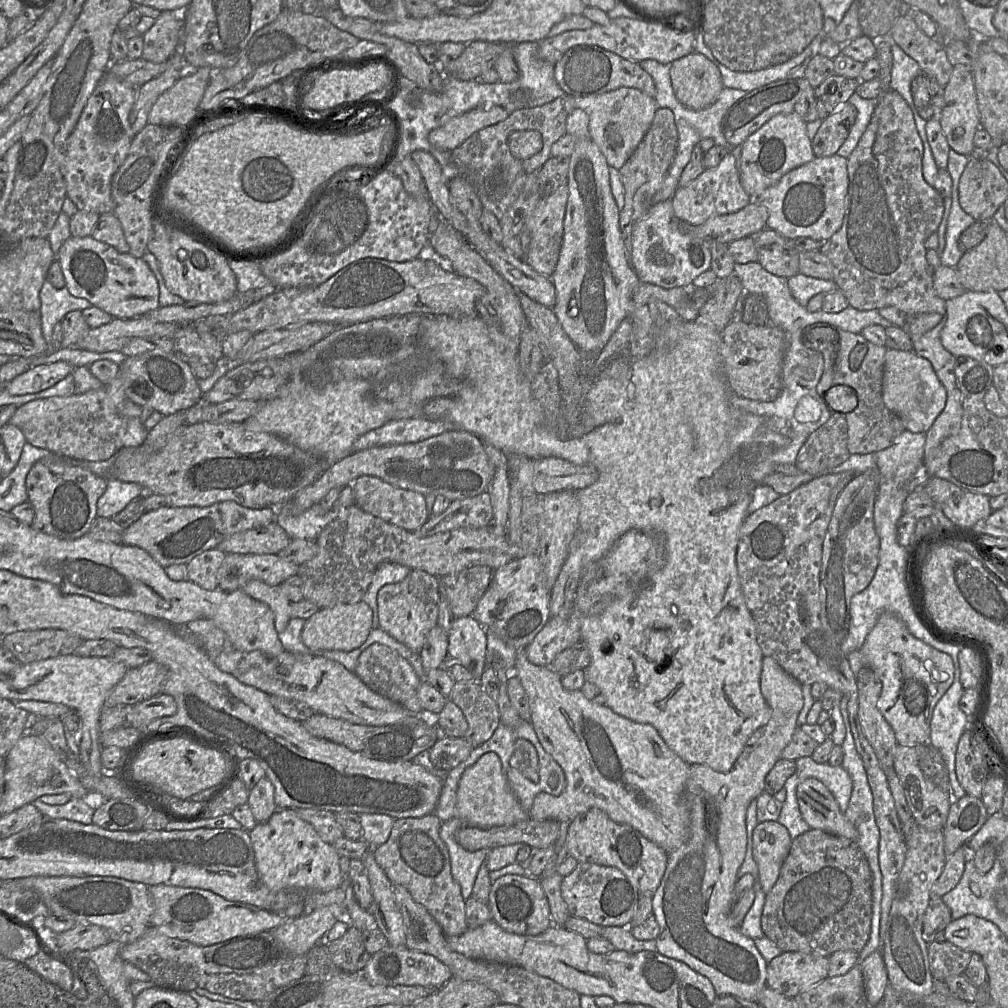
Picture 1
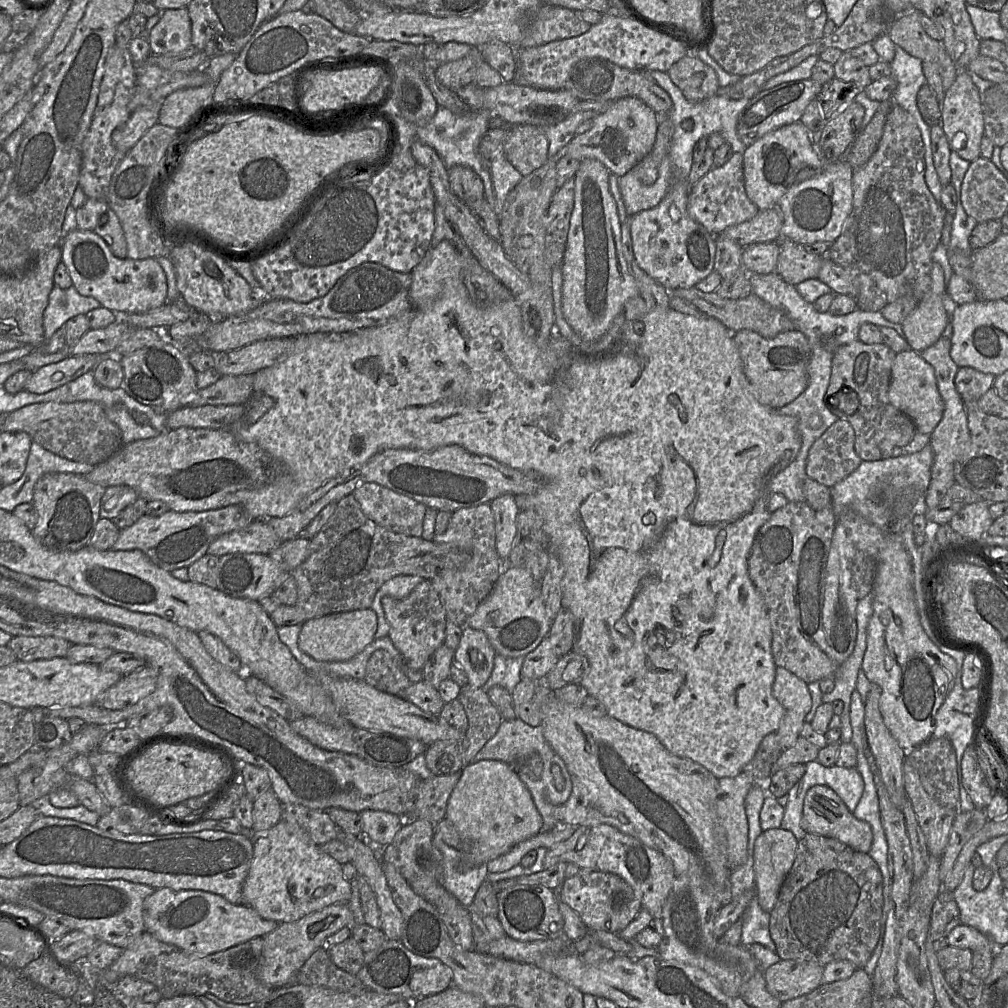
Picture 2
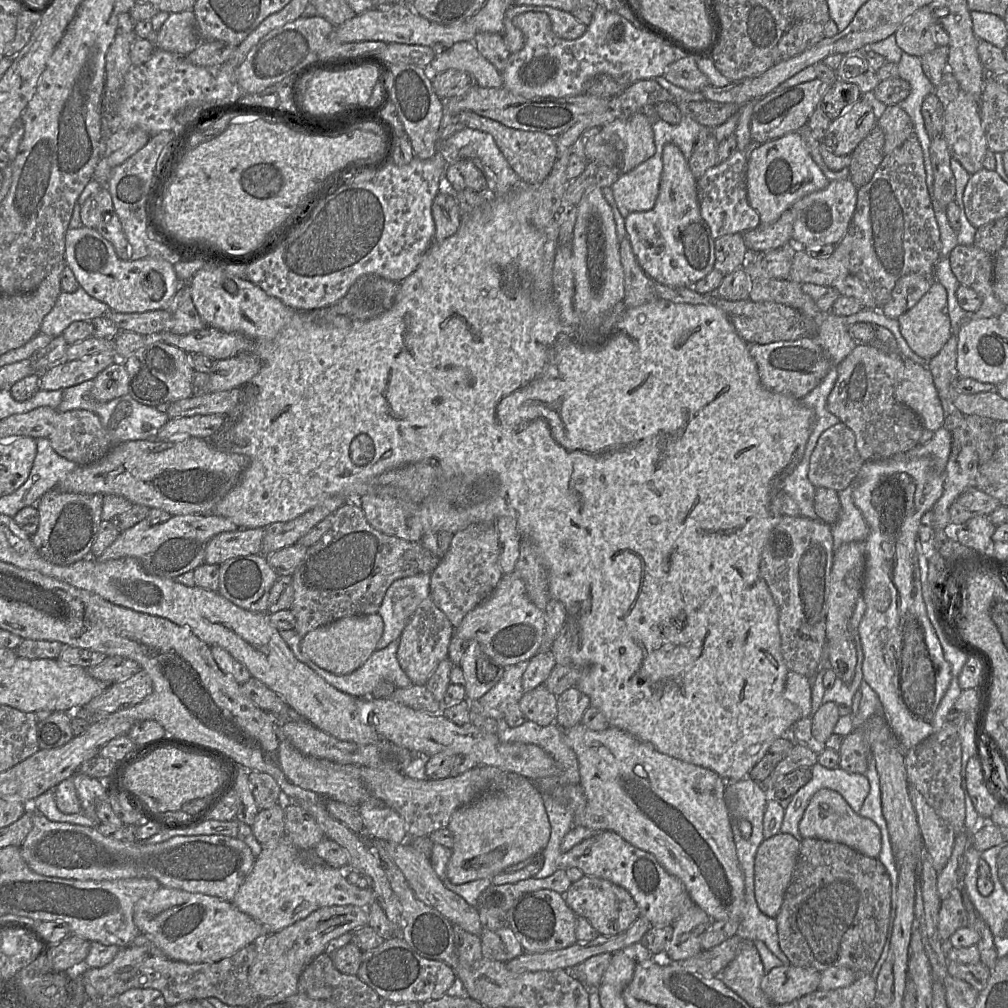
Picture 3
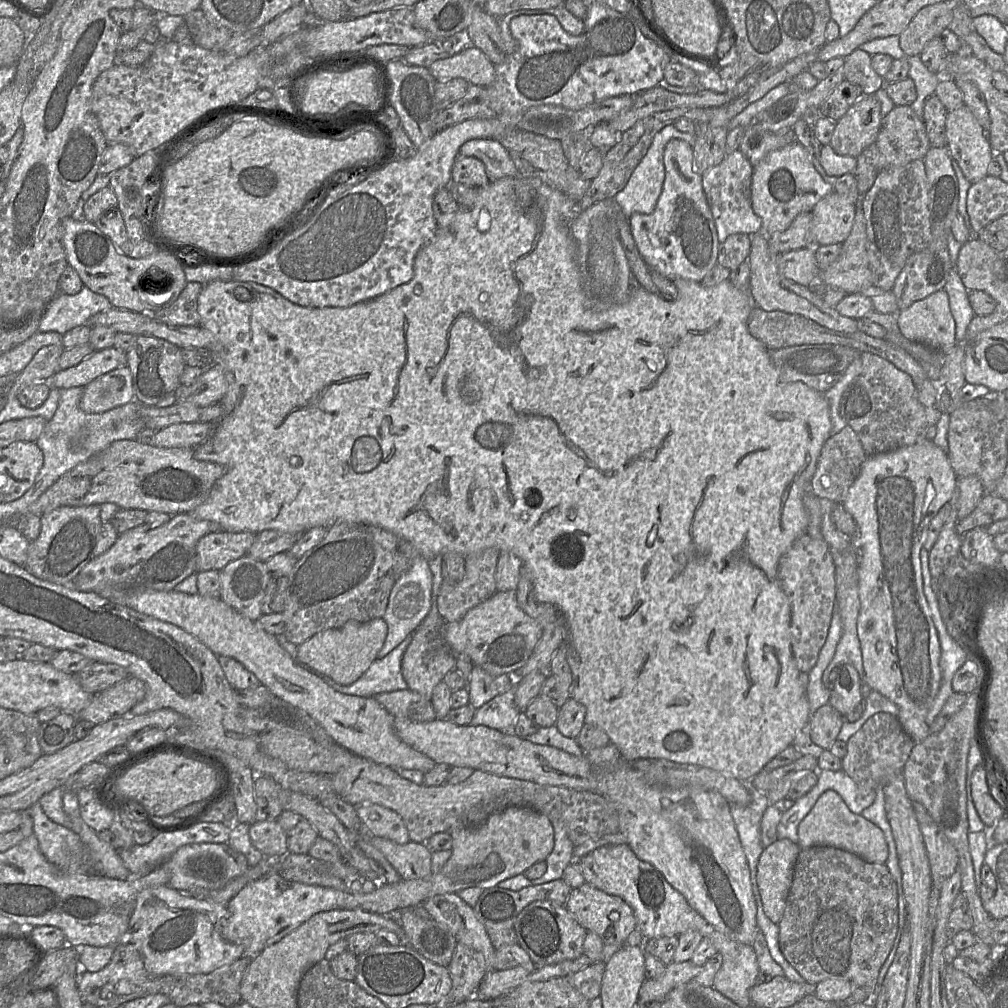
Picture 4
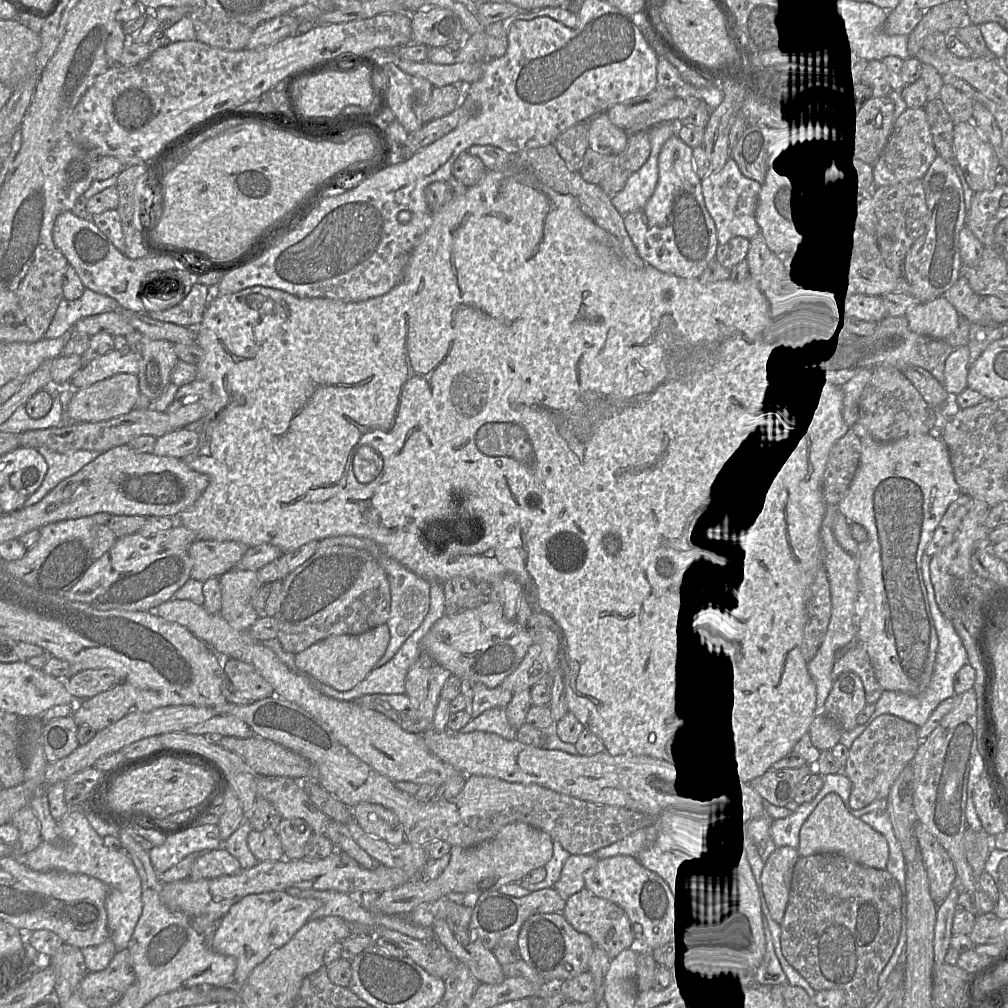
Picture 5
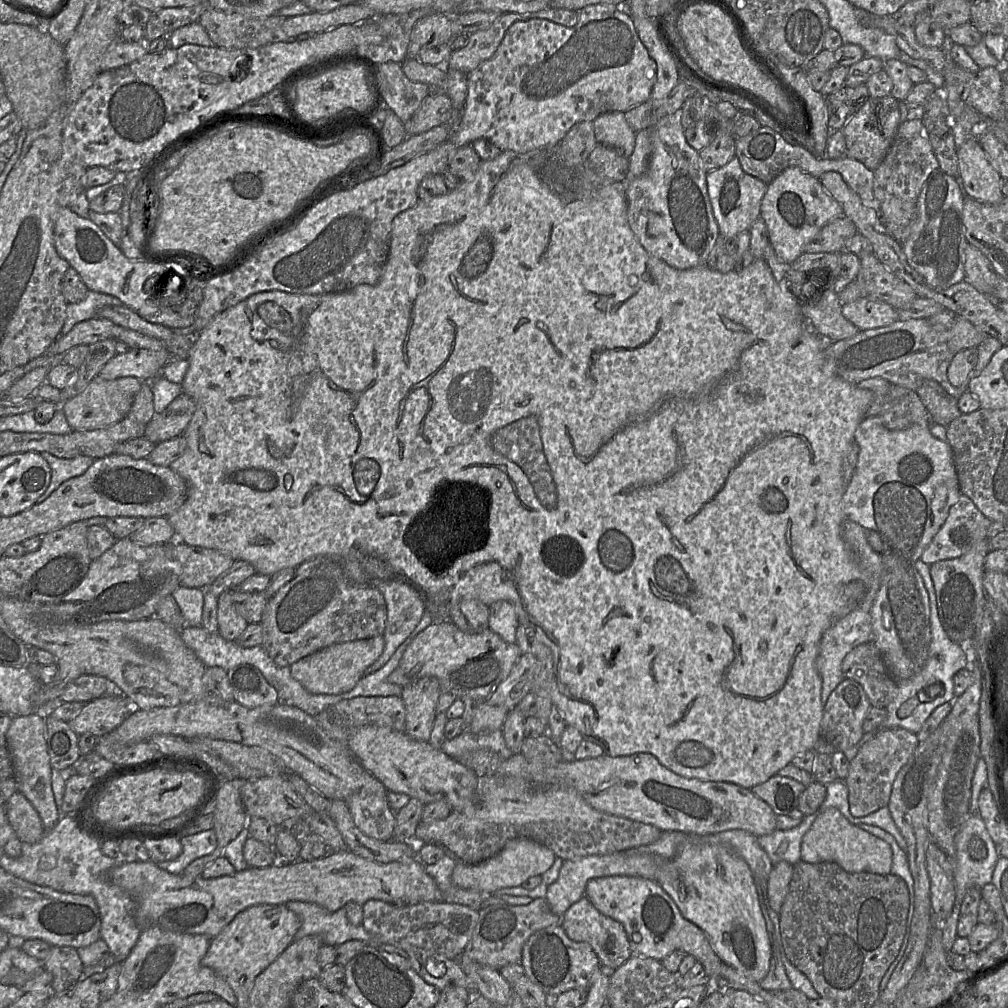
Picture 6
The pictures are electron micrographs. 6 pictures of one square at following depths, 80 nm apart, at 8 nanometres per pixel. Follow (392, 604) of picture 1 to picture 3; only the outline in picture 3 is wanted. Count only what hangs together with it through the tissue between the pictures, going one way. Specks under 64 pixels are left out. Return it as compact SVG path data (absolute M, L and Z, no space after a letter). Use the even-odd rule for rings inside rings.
M430 596L424 599L398 639L397 659L413 685L426 685L439 663L448 658L452 635L453 627L446 615L434 604Z

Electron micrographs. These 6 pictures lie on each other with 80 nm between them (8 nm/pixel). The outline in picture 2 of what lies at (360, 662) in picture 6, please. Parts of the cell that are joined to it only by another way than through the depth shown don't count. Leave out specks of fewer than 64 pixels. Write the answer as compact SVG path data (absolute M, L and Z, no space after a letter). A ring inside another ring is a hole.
M369 609L334 613L310 619L301 625L298 645L301 651L319 662L347 661L375 639L377 615Z

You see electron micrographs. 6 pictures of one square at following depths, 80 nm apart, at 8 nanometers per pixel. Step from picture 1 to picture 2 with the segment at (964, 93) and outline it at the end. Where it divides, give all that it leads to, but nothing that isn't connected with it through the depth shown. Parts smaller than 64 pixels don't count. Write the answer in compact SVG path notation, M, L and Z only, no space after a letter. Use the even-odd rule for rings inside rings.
M959 70L955 81L945 92L941 106L941 126L951 151L970 163L981 156L980 144L985 134L980 83L967 70Z

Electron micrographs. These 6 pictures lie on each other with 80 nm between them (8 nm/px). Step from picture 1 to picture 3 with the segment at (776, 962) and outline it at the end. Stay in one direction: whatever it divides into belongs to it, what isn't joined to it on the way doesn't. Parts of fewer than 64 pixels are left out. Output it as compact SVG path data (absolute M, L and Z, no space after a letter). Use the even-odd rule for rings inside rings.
M791 964L781 965L764 975L761 989L773 1005L783 1005L816 991L820 979L821 973L814 969L797 967Z

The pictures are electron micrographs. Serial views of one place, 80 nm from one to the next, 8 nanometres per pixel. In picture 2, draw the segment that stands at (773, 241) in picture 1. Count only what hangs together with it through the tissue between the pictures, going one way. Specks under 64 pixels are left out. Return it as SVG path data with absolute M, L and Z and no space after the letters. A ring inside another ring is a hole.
M781 238L776 273L787 283L796 285L818 277L823 257L808 253L802 244Z

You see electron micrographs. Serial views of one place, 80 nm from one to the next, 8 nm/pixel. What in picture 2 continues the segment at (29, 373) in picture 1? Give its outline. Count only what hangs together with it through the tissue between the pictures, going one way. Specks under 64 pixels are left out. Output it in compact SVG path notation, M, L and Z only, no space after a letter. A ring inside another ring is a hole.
M95 354L69 356L33 371L24 390L44 394L92 371L98 362L99 357Z

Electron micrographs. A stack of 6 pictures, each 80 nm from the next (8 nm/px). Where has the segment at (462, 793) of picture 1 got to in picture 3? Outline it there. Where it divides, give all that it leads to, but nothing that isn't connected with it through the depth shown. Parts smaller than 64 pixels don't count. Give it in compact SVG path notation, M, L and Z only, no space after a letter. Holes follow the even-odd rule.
M522 776L511 777L510 786L503 791L486 794L471 804L457 809L451 815L448 829L453 836L453 847L446 867L446 876L453 884L491 879L505 868L541 854L551 834L551 826L541 794L534 782Z

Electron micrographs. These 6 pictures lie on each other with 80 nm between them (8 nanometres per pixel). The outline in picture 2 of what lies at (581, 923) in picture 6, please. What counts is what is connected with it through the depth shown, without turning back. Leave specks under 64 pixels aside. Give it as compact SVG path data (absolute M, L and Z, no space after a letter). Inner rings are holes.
M581 868L575 876L564 880L558 889L558 899L578 914L588 930L602 930L611 933L619 933L625 929L642 909L641 902L636 898L634 890L622 878L612 873L588 868Z

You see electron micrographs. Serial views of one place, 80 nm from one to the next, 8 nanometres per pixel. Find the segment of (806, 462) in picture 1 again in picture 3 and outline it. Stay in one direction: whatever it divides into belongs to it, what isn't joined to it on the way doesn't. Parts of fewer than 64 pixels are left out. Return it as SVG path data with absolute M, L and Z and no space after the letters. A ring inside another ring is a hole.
M840 421L819 437L810 456L808 477L814 487L830 488L839 492L853 482L864 463L857 451L853 431Z

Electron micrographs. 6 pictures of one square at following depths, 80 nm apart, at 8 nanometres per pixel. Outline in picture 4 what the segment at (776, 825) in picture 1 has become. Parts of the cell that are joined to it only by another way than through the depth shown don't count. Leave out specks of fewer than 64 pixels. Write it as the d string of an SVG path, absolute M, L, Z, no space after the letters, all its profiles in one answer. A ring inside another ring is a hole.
M777 839L771 845L764 848L759 857L756 880L763 910L770 921L777 925L784 913L786 900L793 878L794 866L800 850L801 848L799 845L789 839Z

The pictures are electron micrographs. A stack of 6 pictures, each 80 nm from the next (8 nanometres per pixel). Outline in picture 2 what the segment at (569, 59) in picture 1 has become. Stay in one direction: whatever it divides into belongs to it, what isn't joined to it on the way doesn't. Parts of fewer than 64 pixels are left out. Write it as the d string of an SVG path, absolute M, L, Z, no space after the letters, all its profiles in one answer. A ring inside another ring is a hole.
M599 58L586 59L573 67L564 89L579 100L615 101L627 96L637 97L656 114L669 116L673 106L671 97L645 72L647 71L626 69Z

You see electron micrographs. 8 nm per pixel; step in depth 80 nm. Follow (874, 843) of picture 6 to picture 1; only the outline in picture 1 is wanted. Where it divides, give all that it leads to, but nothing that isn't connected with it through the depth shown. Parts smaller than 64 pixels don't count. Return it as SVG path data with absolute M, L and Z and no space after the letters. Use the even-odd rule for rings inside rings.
M807 778L797 786L796 795L801 815L810 829L819 829L856 842L857 829L840 810L835 797L823 783L815 778Z

